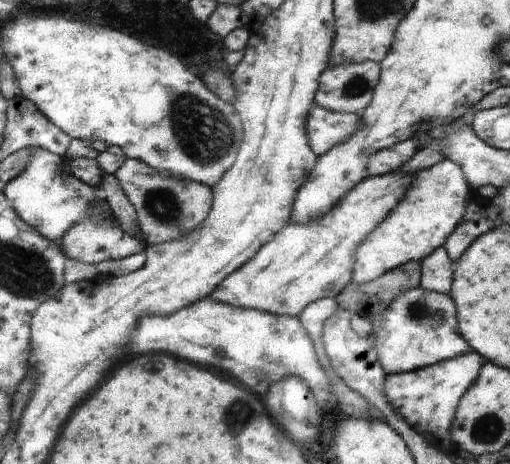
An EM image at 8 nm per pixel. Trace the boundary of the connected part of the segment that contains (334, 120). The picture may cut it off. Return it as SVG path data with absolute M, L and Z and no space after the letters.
M313 104L306 120L307 136L312 152L317 157L326 155L332 147L348 142L350 136L359 130L360 115L341 113L319 108Z

